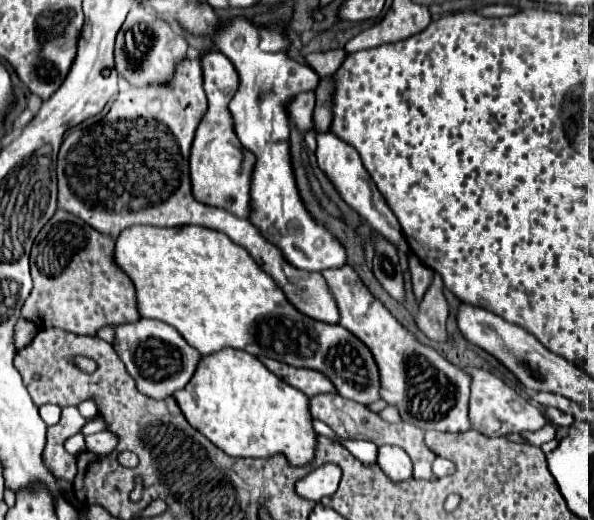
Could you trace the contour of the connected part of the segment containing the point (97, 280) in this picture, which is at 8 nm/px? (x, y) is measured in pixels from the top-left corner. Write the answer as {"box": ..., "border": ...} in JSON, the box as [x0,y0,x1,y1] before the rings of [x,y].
{"box":[21,209,141,345],"border":[[[57,209],[35,239],[31,277],[33,291],[21,309],[21,317],[31,319],[39,329],[57,327],[77,335],[95,335],[99,331],[97,337],[113,345],[115,325],[141,319],[135,285],[115,263],[115,241],[63,209]]]}

